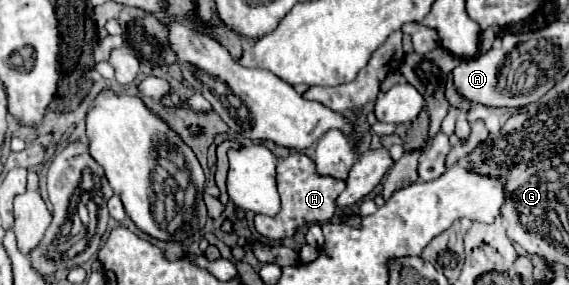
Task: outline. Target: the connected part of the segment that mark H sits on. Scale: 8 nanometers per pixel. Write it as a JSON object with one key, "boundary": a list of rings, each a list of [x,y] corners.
{"boundary":[[[289,154],[287,158],[277,162],[277,188],[281,194],[281,210],[275,216],[255,216],[255,230],[271,240],[285,240],[295,236],[295,232],[309,224],[325,224],[331,222],[337,206],[335,198],[345,190],[343,180],[335,180],[333,176],[319,176],[315,172],[315,160],[305,154]]]}

